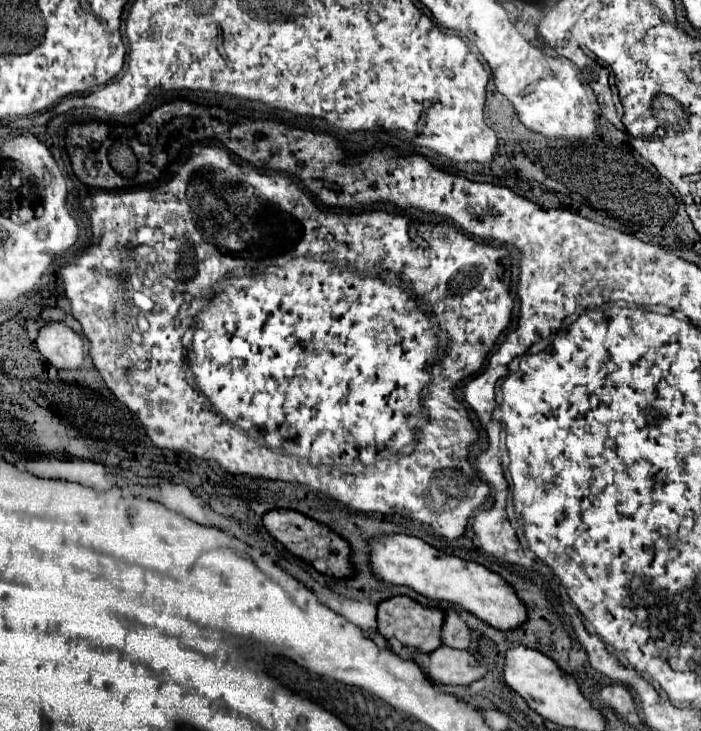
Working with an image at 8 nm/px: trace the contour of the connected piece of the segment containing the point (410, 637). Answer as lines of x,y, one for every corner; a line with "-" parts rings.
390,597
378,605
378,633
382,637
396,637
406,647
416,647
424,653
432,653
442,645
442,623
444,609
424,607
410,597

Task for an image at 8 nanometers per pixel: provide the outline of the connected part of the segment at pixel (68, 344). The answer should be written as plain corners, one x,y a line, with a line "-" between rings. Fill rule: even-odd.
46,323
36,337
38,351
58,369
74,369
84,361
82,339
64,323

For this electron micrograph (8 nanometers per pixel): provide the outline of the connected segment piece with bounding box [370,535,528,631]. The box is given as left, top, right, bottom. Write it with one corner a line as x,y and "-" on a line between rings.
386,535
372,541
370,547
370,565
374,575
390,585
406,585
428,599
460,605
462,609
474,613
482,621
502,631
518,629
528,619
526,607
518,599
512,585
508,585
498,573
492,573
484,565
446,555
422,539
408,535

